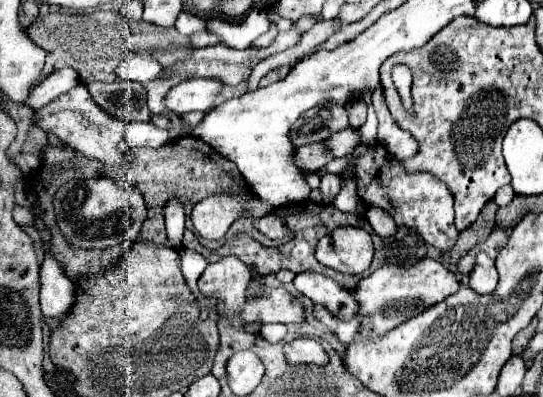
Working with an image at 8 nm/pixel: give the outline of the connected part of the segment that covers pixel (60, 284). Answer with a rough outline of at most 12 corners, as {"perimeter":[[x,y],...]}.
{"perimeter":[[51,254],[41,264],[41,308],[59,318],[75,302],[75,284]]}

